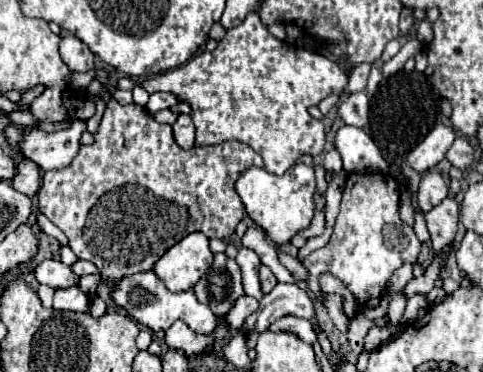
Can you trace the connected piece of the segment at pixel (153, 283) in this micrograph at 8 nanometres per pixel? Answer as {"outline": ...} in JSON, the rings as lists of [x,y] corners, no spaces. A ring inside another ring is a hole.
{"outline":[[[152,270],[138,272],[134,276],[124,276],[122,280],[118,280],[116,288],[112,290],[112,298],[114,296],[116,296],[116,304],[124,308],[130,318],[134,318],[138,324],[148,326],[154,332],[168,330],[176,320],[184,320],[198,334],[210,334],[218,324],[218,318],[210,312],[210,308],[206,308],[196,300],[194,290],[174,294],[162,284],[162,280],[158,280],[158,276]]]}

